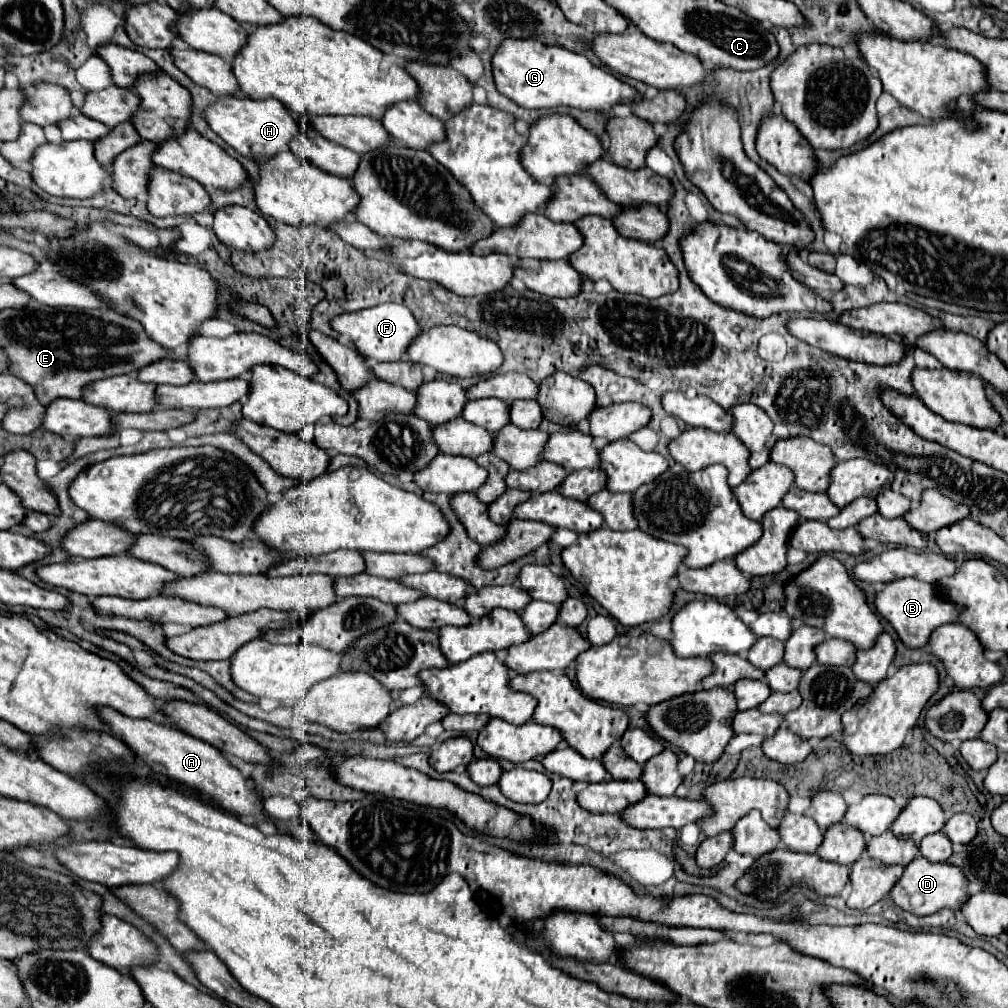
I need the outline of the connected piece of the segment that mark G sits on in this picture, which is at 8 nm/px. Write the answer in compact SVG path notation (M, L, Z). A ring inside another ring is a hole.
M532 39L502 41L492 55L492 75L496 89L526 109L550 109L570 105L578 109L592 109L608 113L620 99L634 99L638 93L622 83L612 73L594 67L584 55L572 53L564 47L546 47Z

